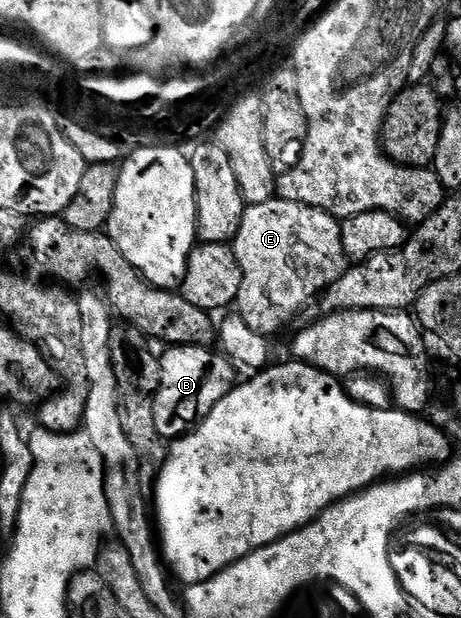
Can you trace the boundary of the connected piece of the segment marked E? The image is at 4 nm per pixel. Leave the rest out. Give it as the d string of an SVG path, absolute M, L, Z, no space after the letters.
M273 199L245 208L234 242L238 267L242 271L242 287L236 296L234 309L242 319L246 319L250 328L265 335L273 335L299 309L311 301L313 304L340 277L346 268L340 227L341 222L332 214L293 201Z

